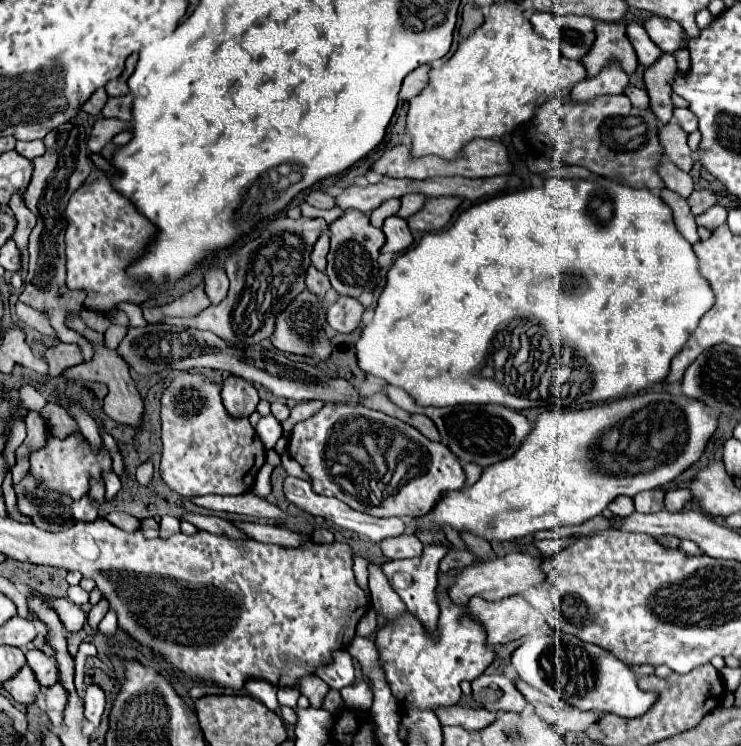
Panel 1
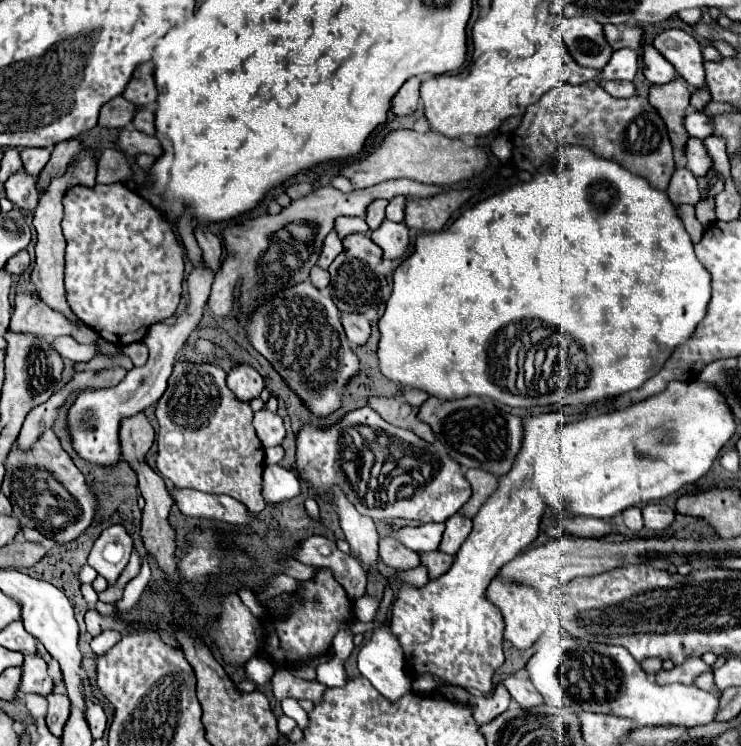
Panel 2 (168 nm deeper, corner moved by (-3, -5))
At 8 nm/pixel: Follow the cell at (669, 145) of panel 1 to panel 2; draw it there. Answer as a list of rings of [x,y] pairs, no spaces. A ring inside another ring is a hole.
[[[691,137],[685,149],[685,157],[687,157],[687,169],[695,175],[695,177],[703,177],[709,173],[709,169],[713,167],[713,161],[703,145],[701,139]]]

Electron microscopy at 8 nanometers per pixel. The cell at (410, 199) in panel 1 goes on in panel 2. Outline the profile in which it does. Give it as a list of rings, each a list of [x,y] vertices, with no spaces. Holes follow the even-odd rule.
[[[393,197],[393,199],[389,199],[389,205],[387,205],[387,219],[389,221],[395,221],[395,223],[403,221],[405,201],[407,201],[405,197]]]

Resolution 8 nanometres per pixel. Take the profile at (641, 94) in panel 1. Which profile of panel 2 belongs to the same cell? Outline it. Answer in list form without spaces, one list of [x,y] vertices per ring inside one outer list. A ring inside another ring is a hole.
[[[597,81],[613,97],[631,97],[635,95],[635,85],[629,81]]]

